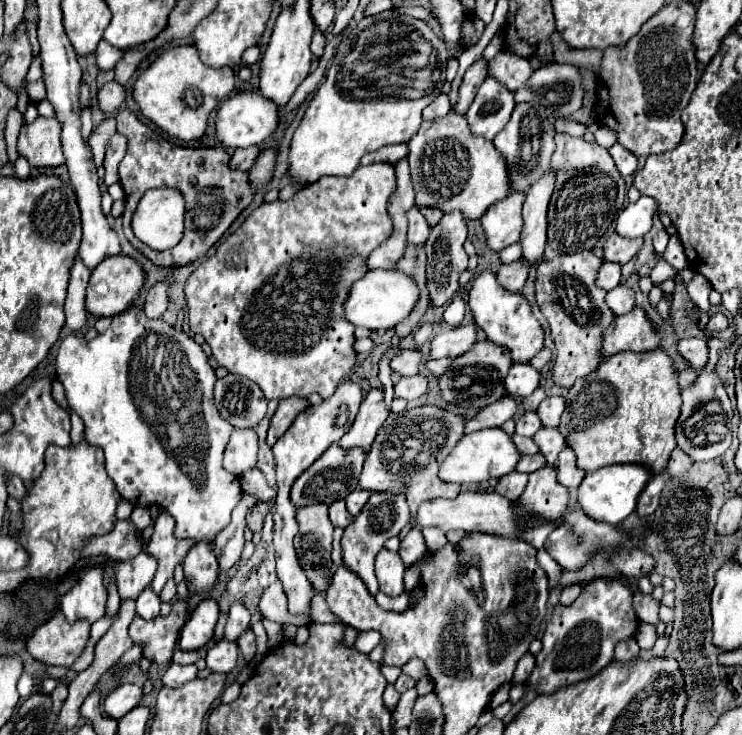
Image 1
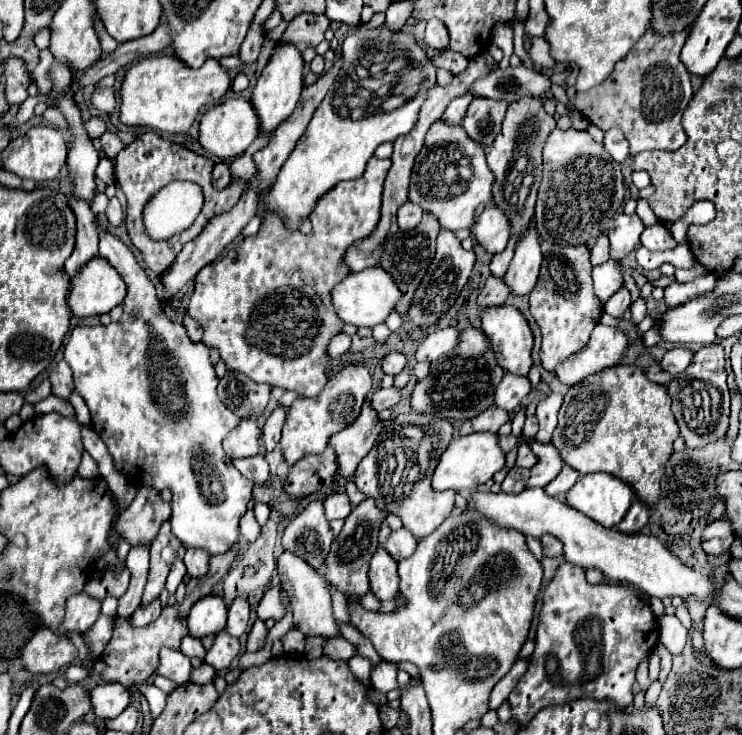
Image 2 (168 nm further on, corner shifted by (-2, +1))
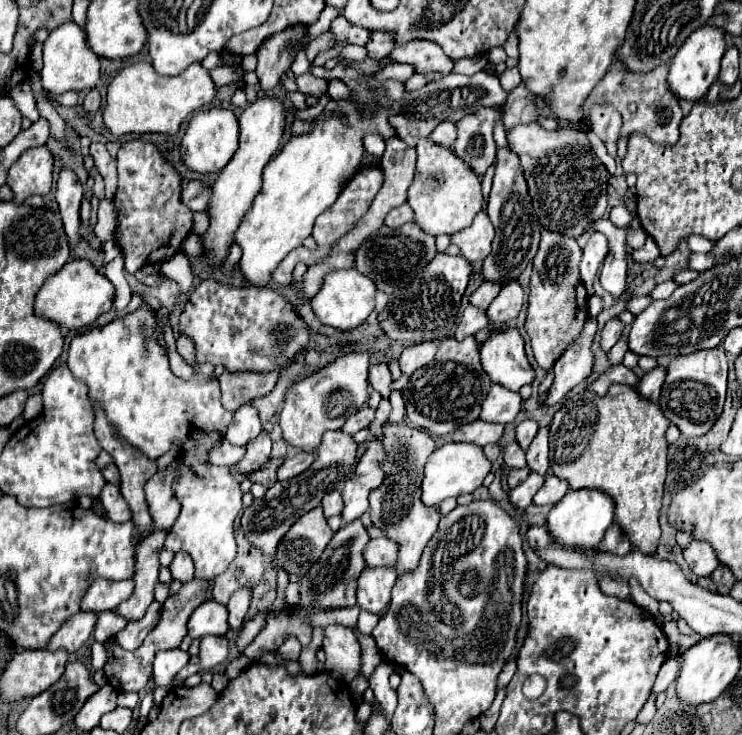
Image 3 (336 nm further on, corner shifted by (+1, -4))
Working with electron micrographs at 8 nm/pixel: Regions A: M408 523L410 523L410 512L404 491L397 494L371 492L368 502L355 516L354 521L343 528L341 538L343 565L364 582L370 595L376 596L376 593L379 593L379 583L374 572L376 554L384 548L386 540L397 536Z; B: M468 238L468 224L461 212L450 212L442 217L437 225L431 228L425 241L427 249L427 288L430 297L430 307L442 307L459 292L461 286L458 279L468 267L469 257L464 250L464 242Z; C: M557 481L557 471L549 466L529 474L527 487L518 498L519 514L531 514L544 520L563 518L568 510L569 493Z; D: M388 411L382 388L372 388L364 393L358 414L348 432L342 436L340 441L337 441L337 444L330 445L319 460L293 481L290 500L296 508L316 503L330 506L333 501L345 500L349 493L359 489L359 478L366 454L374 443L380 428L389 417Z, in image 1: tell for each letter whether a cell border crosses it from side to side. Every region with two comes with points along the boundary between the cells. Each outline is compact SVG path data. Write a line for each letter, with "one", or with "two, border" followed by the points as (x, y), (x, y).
A: one
B: one
C: one
D: two, border (336, 444), (341, 448), (359, 447), (366, 452)

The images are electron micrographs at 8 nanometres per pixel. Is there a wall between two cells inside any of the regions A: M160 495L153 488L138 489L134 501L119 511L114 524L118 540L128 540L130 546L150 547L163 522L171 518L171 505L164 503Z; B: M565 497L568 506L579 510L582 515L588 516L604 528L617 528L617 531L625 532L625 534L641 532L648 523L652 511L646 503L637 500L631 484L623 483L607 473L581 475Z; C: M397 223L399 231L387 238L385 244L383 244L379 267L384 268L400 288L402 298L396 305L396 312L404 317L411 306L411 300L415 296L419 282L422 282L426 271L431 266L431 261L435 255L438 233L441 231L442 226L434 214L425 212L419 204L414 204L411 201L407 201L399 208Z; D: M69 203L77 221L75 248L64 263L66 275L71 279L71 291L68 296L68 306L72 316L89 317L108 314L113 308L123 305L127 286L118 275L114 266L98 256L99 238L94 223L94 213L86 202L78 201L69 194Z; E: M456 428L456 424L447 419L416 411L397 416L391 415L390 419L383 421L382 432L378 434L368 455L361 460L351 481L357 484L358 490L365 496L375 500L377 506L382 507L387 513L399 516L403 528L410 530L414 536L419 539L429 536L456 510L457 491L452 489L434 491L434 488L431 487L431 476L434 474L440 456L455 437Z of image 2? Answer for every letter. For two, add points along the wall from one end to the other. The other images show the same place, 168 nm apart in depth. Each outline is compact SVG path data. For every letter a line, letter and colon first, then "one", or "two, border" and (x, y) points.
A: one
B: two, border (636, 499), (617, 523), (617, 527)
C: two, border (425, 212), (415, 227), (399, 231)
D: two, border (96, 255), (83, 267), (70, 278)
E: one

